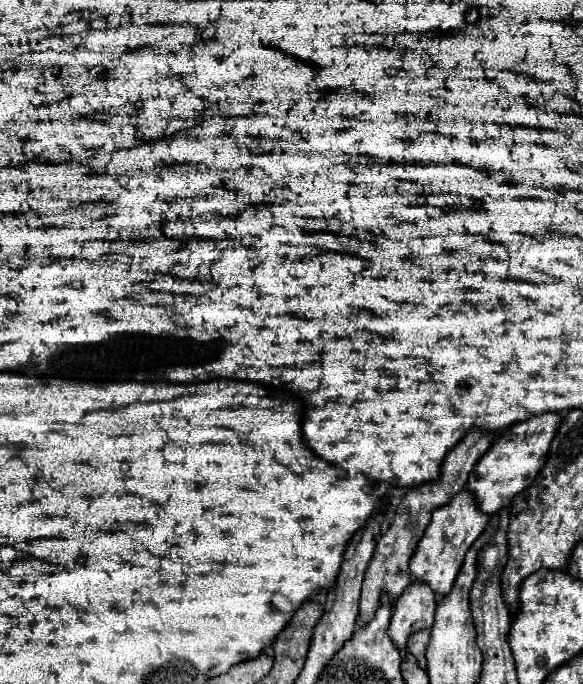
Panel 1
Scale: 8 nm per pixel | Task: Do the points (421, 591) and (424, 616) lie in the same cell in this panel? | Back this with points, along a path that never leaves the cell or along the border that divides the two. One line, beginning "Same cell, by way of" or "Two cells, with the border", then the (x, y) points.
Same cell, by way of (429, 610)

